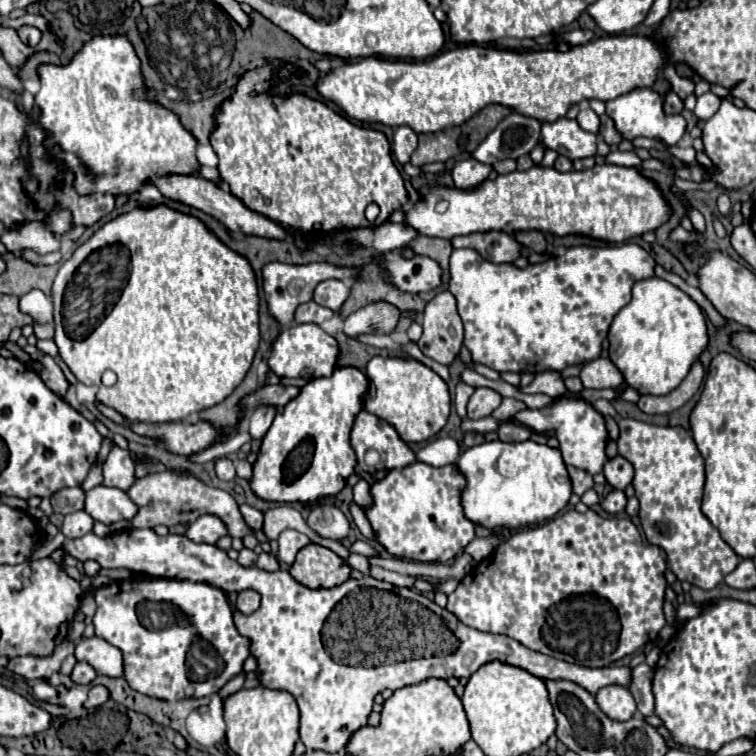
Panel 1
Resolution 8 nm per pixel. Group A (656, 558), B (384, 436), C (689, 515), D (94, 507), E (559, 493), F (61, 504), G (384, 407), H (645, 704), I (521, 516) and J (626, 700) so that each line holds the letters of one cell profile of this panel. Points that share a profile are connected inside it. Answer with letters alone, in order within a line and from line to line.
A
B
C
D
E I
F
G
H
J

